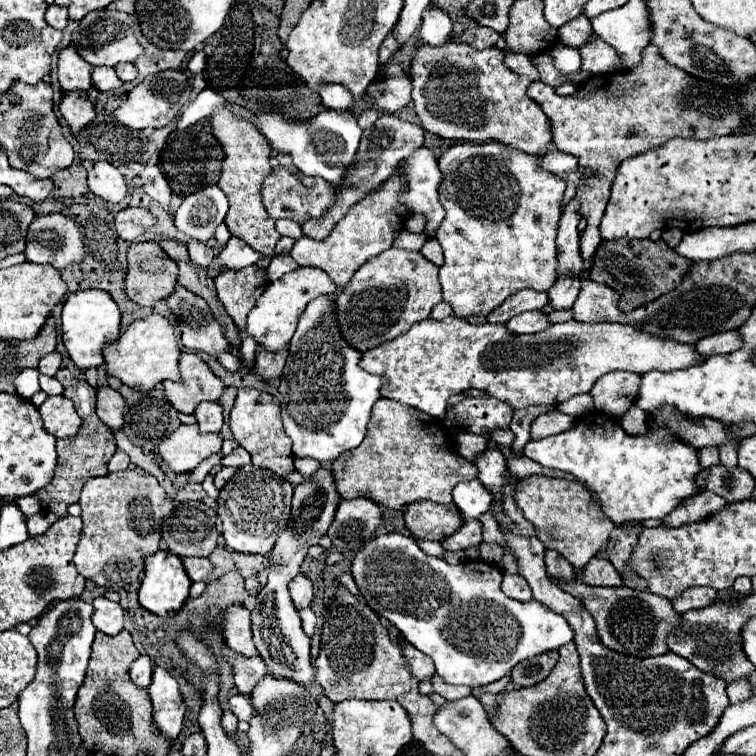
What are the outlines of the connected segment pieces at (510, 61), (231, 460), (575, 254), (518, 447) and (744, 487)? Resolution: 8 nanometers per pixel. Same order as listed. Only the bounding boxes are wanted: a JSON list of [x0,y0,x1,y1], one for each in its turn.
[[505,52,539,80],[221,444,251,468],[557,196,583,274],[509,406,549,454],[705,464,755,502]]

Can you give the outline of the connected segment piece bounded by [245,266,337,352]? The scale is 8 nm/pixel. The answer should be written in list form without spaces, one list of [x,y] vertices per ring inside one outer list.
[[[309,266],[297,268],[297,270],[281,276],[279,280],[271,282],[267,286],[267,290],[261,294],[255,308],[247,316],[245,334],[253,336],[257,340],[257,344],[263,346],[267,352],[281,352],[281,350],[285,350],[289,346],[289,340],[295,334],[299,316],[303,314],[305,306],[315,296],[329,294],[329,292],[337,292],[337,286],[329,280],[329,276],[323,270],[309,268]]]

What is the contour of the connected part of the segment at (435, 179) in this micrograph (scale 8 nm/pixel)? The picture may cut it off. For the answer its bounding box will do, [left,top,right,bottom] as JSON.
[399,148,445,236]

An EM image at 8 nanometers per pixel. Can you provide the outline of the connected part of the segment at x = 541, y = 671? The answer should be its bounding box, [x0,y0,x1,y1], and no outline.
[511,650,559,688]

